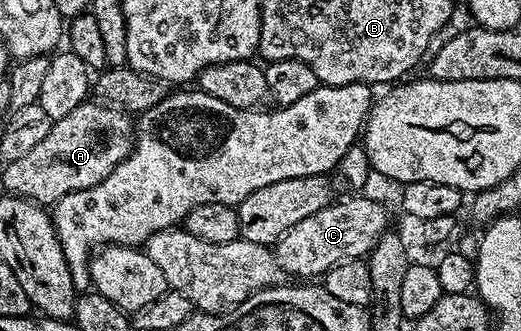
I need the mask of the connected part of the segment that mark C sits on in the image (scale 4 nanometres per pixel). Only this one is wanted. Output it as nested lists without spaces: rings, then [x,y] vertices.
[[[352,195],[349,201],[333,200],[322,211],[314,211],[302,223],[294,223],[290,231],[281,235],[274,246],[278,263],[285,274],[296,279],[316,279],[326,274],[335,265],[344,261],[367,258],[378,239],[389,228],[388,213],[376,201],[364,195]]]

